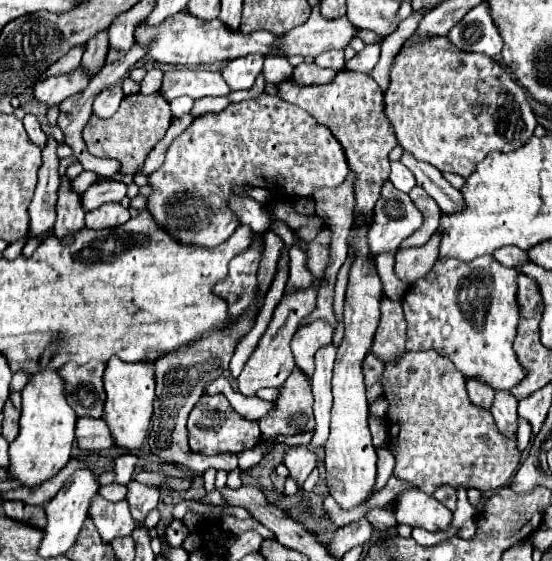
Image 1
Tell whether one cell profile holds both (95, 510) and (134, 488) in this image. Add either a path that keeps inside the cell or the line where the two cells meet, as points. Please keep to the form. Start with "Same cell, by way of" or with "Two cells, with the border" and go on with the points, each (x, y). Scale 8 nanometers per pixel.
Two cells, with the border (125, 500), (128, 502), (129, 510), (132, 514), (132, 517), (140, 521), (143, 521), (147, 517), (148, 513), (150, 513), (150, 511), (156, 508)

